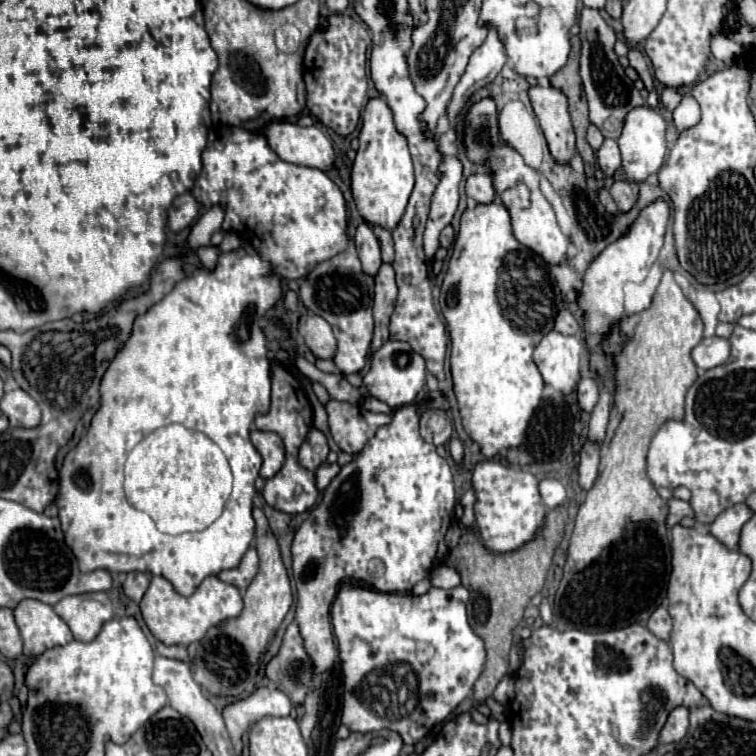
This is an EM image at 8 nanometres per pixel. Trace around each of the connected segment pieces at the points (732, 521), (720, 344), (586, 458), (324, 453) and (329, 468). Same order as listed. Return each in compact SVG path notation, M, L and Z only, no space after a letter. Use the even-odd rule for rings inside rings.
M740 503L740 505L730 507L730 511L724 511L722 515L718 515L718 519L710 525L708 531L720 543L726 543L726 547L730 547L730 551L734 551L738 547L740 529L750 517L752 517L752 511L744 503Z
M716 335L710 339L702 339L700 345L692 351L692 357L700 369L712 369L726 363L726 359L730 357L730 343L728 339Z
M588 441L582 445L580 451L580 485L582 489L590 489L596 481L598 473L598 459L600 459L600 445L594 441Z
M312 427L308 431L306 441L300 447L300 455L298 455L300 465L304 465L306 469L314 471L314 469L318 469L318 465L322 465L326 461L326 457L328 457L328 441L326 441L326 435L320 429Z
M324 463L318 471L316 471L316 479L318 479L318 485L320 487L326 487L328 483L330 483L330 479L336 475L336 465L328 465L328 463Z

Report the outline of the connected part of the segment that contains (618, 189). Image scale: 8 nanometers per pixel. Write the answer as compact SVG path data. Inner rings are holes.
M614 181L612 187L610 187L610 195L618 203L620 211L630 211L636 205L636 201L638 201L638 195L634 195L632 185L628 187L626 181Z

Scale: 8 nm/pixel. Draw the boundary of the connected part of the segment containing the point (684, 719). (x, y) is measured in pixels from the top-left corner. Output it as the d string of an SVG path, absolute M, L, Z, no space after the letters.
M676 707L670 715L668 721L660 733L660 741L664 743L676 743L680 741L688 731L688 709L686 707Z

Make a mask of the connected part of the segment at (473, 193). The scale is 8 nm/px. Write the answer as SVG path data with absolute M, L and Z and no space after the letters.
M470 175L466 179L466 195L472 197L476 203L492 203L494 187L490 175Z

